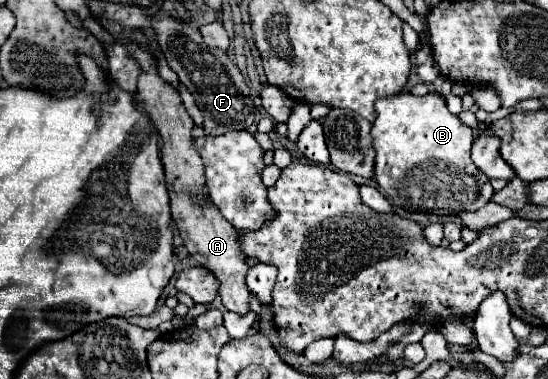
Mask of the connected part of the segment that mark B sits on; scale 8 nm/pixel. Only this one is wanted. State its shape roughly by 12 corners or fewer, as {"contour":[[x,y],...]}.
{"contour":[[440,93],[376,101],[376,183],[396,207],[478,211],[494,193]]}

